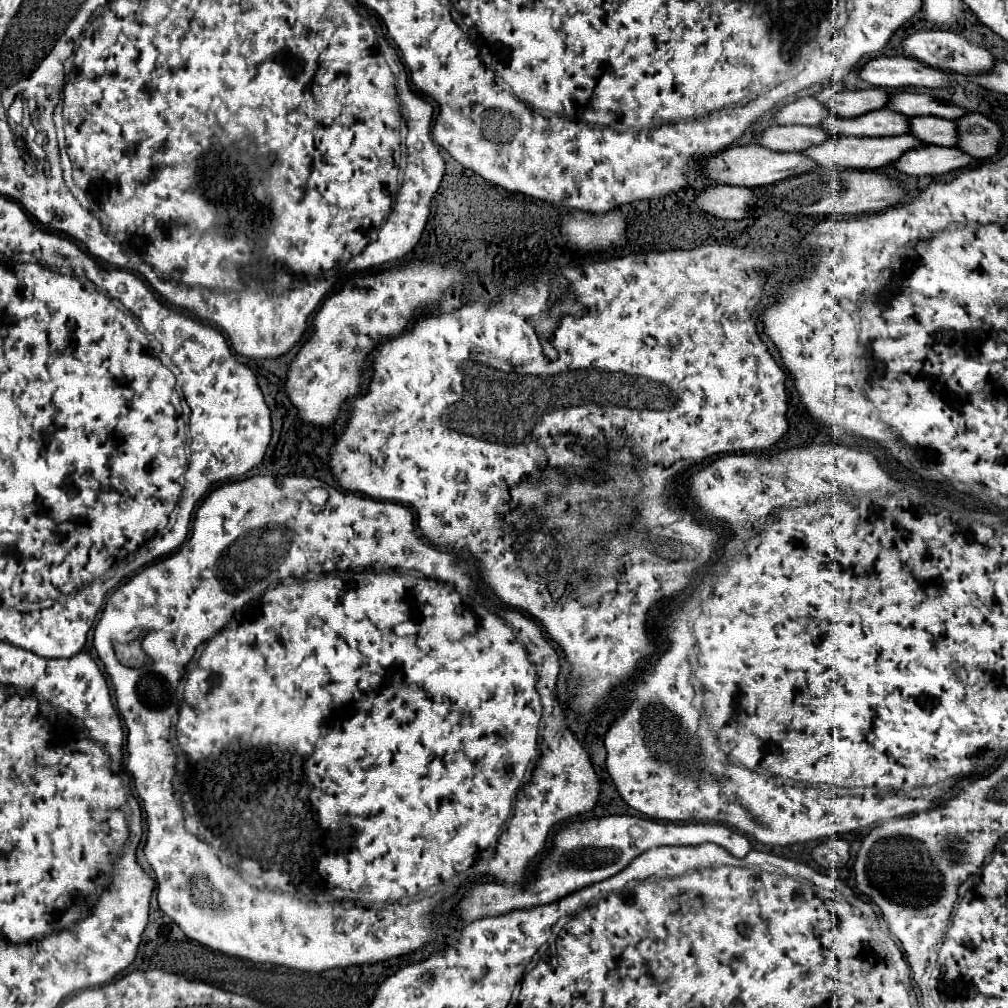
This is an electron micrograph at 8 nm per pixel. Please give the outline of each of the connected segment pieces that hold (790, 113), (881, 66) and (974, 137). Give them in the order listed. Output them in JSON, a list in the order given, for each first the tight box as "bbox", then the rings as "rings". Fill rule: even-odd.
[{"bbox":[773,98,829,126],"rings":[[[797,98],[795,102],[785,104],[777,114],[773,116],[773,124],[777,126],[817,126],[817,122],[823,122],[823,118],[829,116],[829,110],[821,106],[815,98]]]},{"bbox":[859,56,947,88],"rings":[[[881,56],[869,60],[861,70],[859,78],[873,88],[903,88],[903,86],[927,86],[943,88],[947,86],[947,74],[929,68],[923,62],[905,56]],[[907,82],[927,82],[927,84],[907,84]]]},{"bbox":[955,114,1001,160],"rings":[[[965,114],[955,120],[957,148],[977,160],[991,158],[1001,142],[1001,128],[983,114]]]}]

